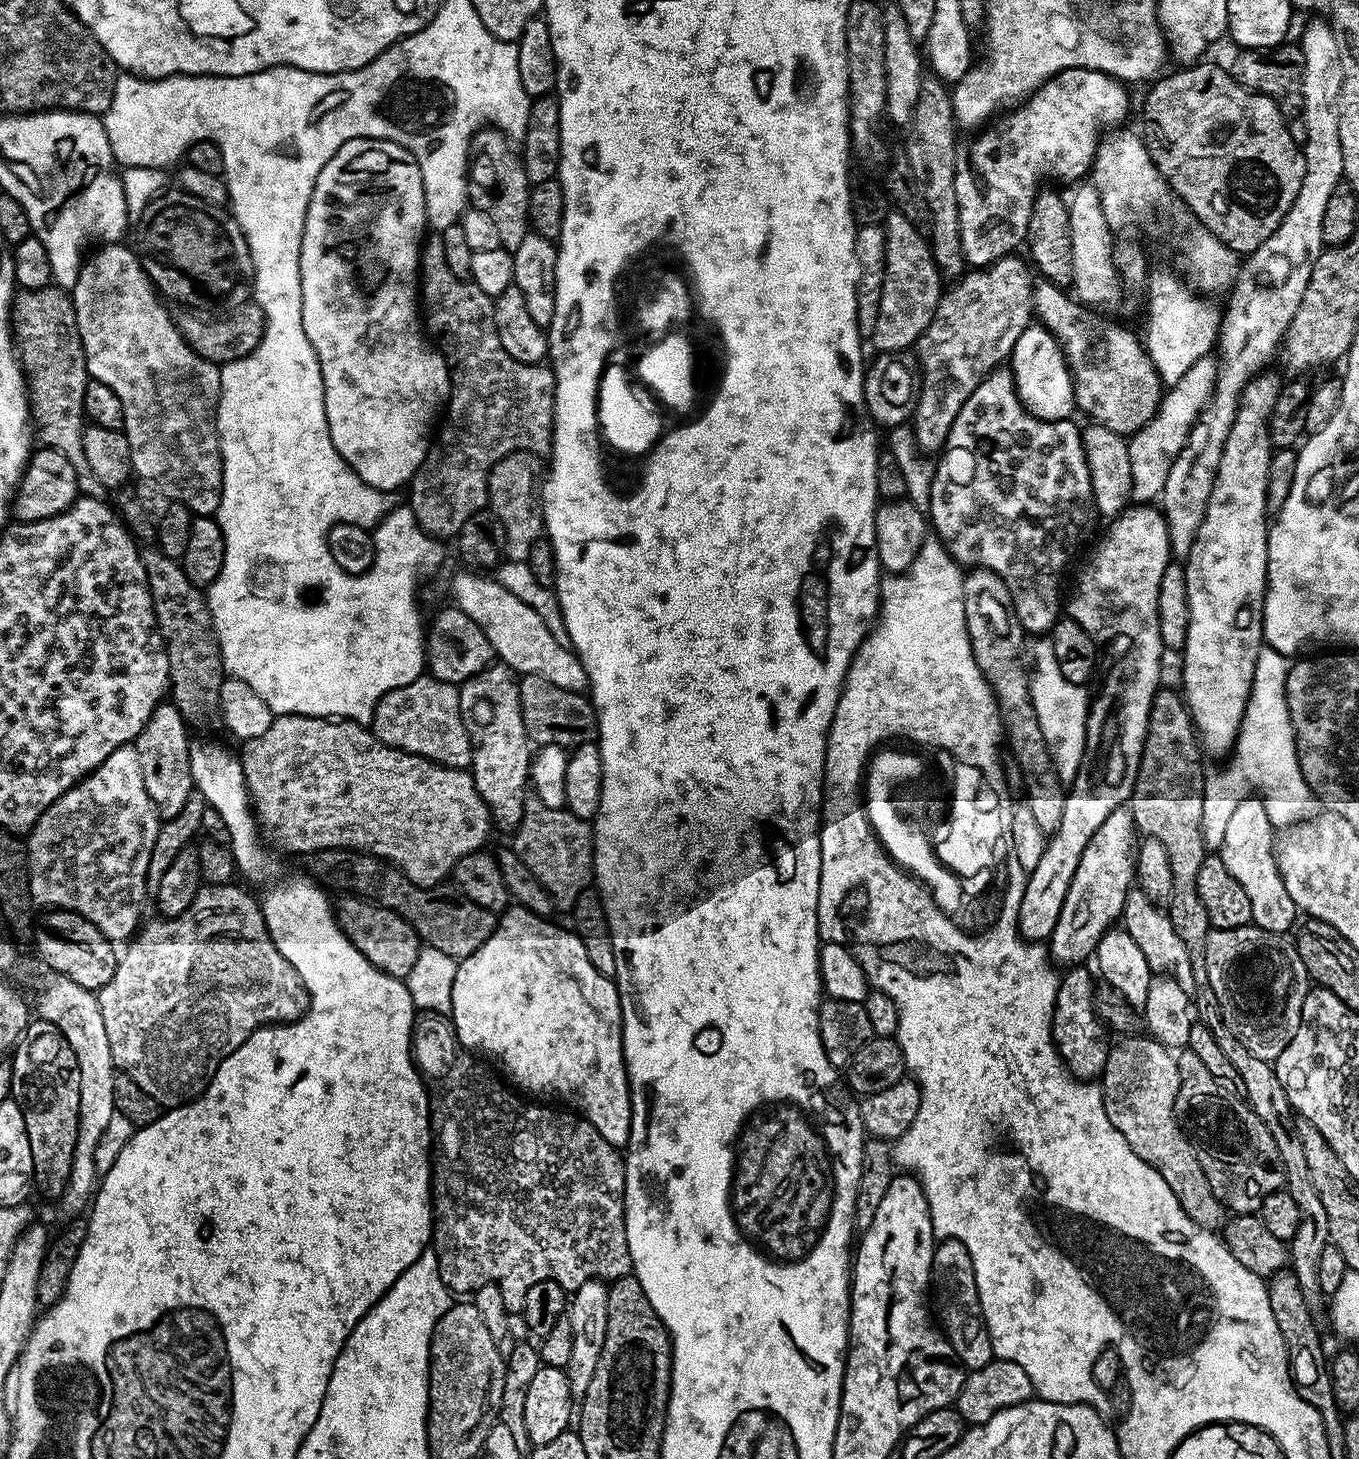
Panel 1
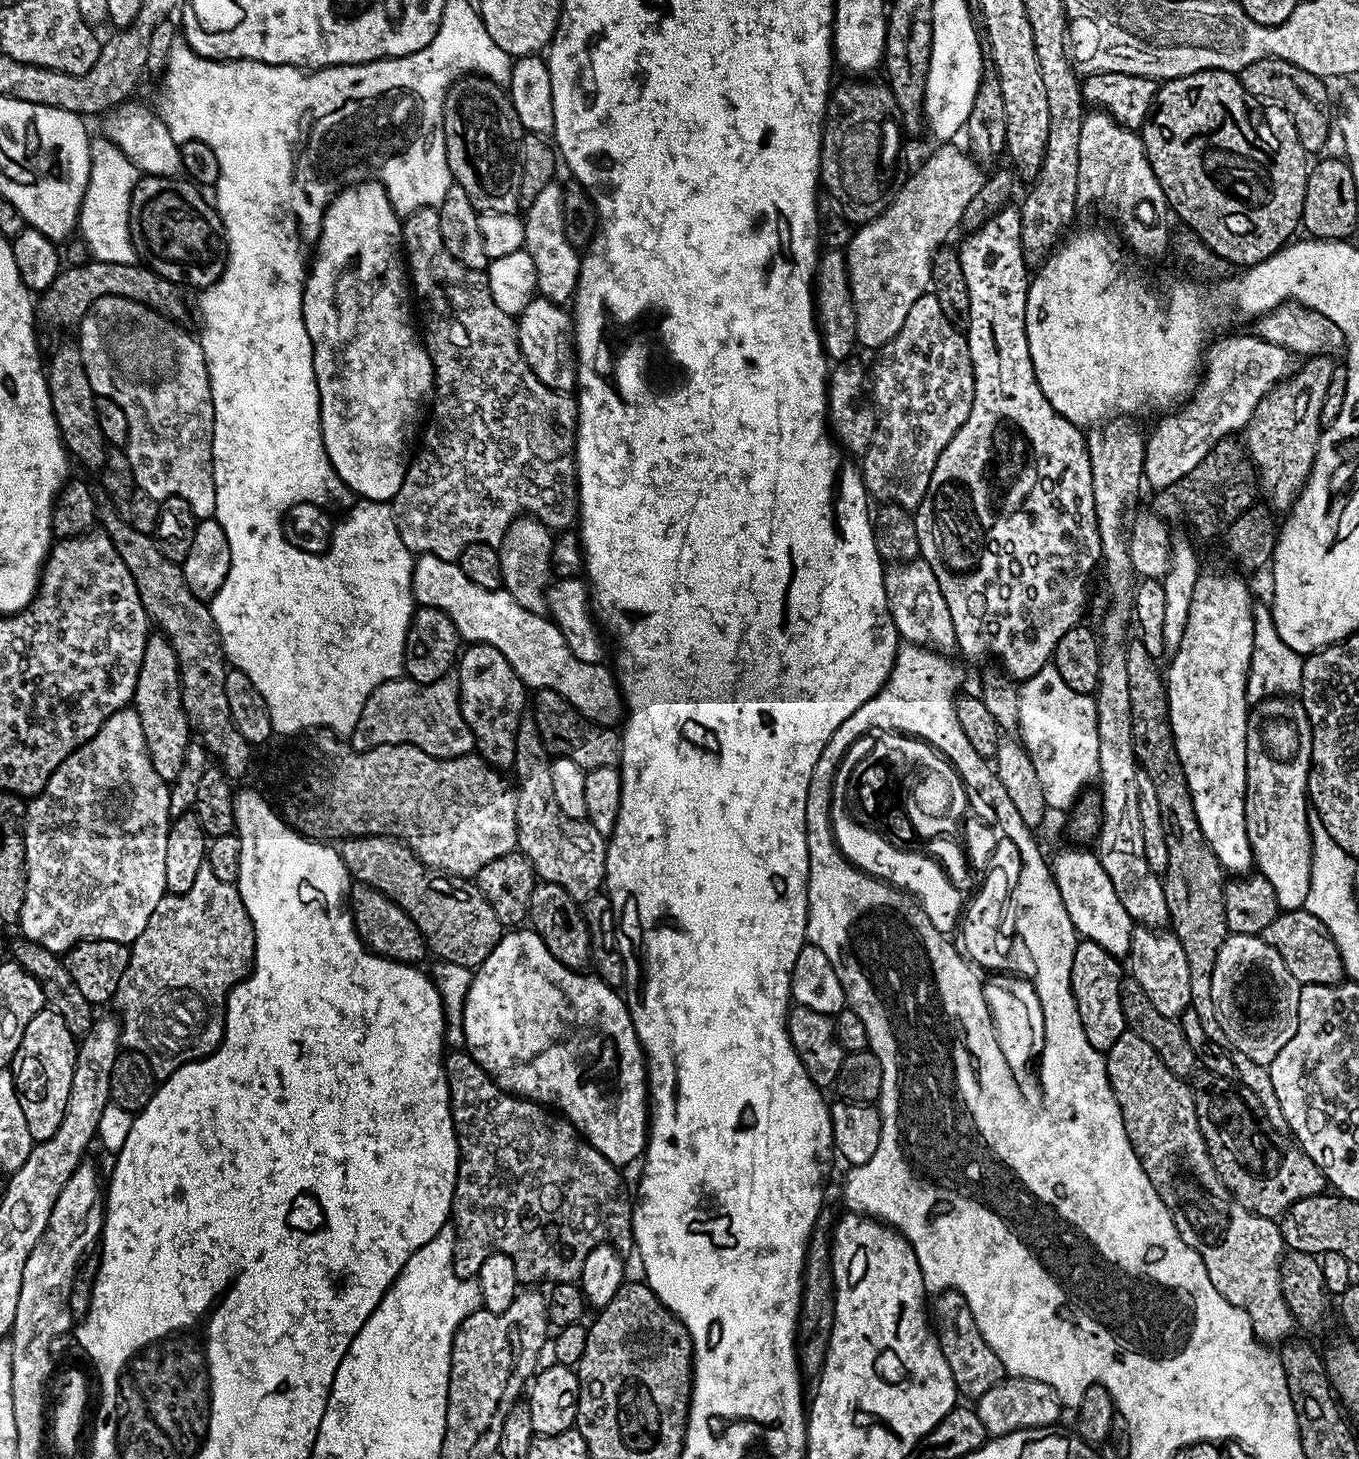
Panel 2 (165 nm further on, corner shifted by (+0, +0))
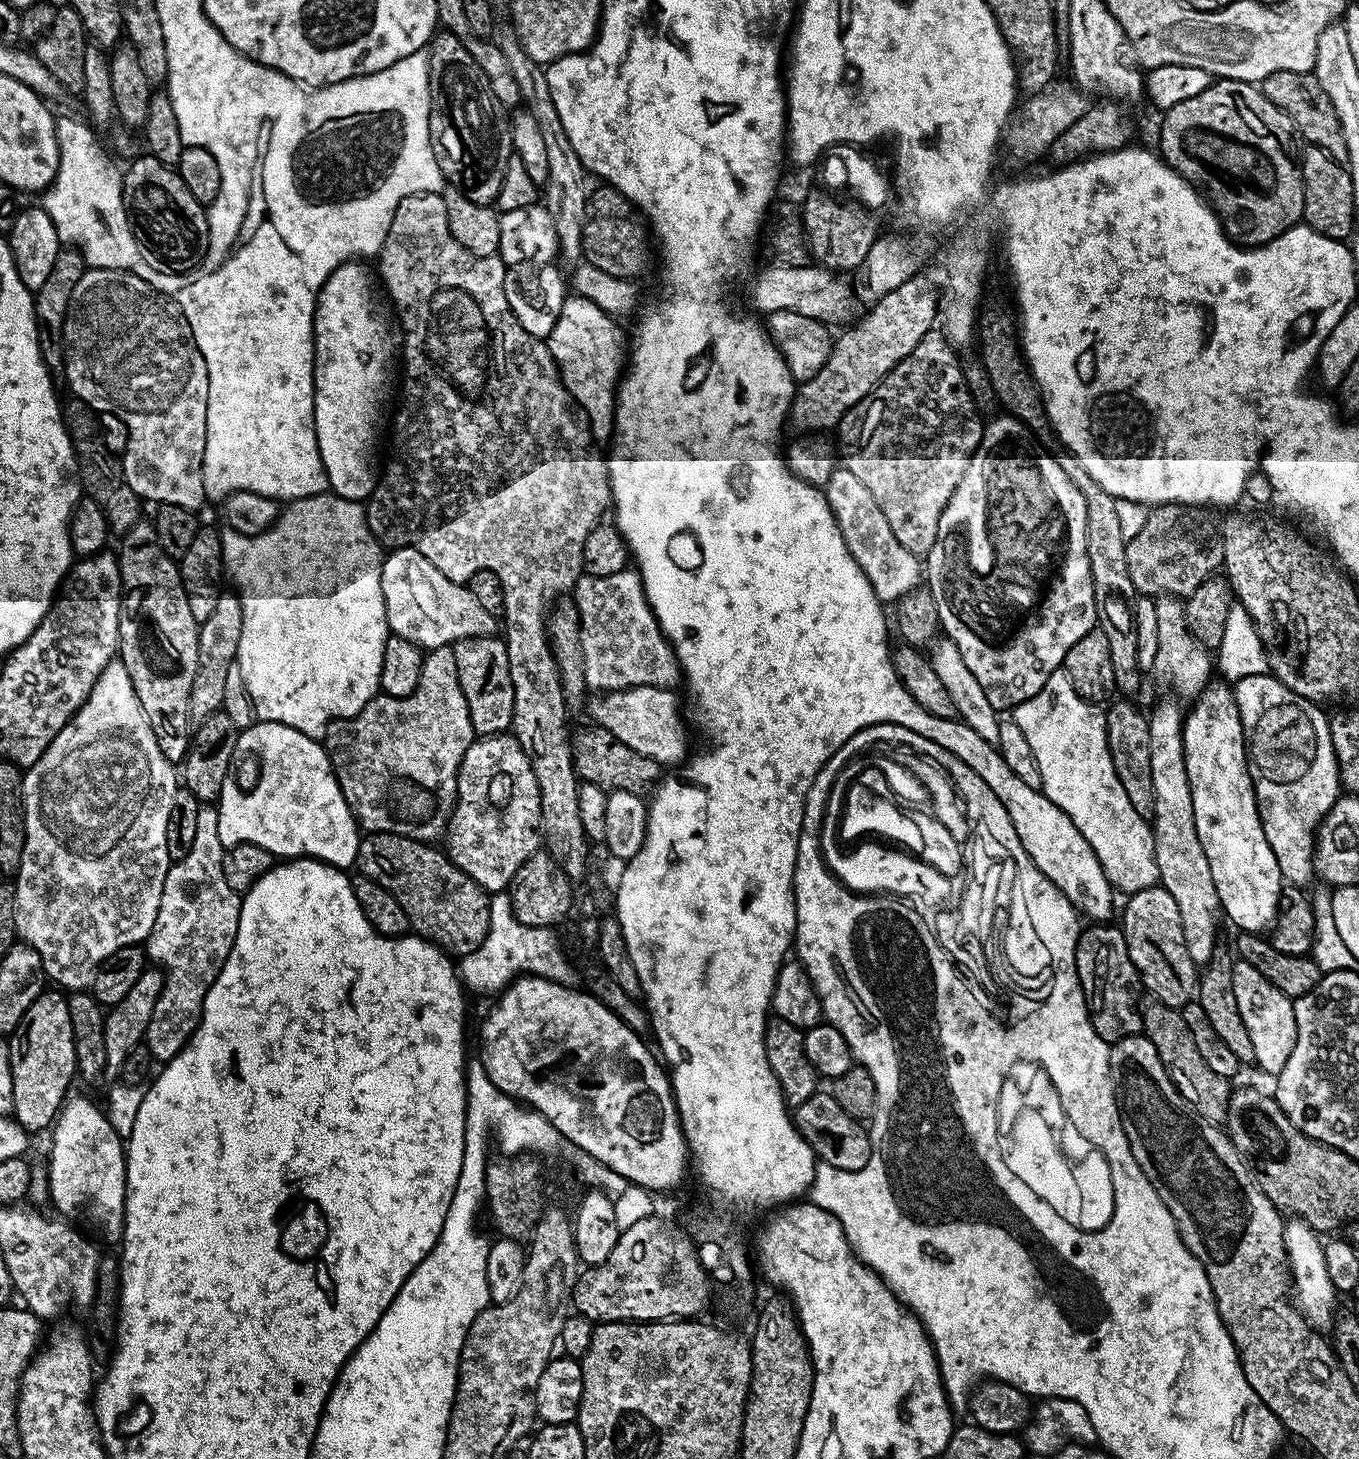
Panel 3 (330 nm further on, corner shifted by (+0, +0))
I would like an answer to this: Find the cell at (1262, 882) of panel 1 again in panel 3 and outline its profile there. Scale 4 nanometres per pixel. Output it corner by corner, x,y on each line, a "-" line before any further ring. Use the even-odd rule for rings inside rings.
1271,674
1242,678
1235,681
1234,695
1244,731
1244,747
1248,754
1248,773
1256,791
1256,805
1274,858
1278,858
1278,870
1287,883
1308,886
1314,880
1314,837
1327,812
1342,795
1340,766
1332,745
1332,725
1324,717
1324,708
1294,694
1282,681

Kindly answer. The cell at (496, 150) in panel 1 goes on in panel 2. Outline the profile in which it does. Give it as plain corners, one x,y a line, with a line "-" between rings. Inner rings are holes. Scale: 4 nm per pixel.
464,74
448,87
444,99
444,141
446,158
455,184
466,190
476,211
510,214
520,208
520,187
522,186
522,162
520,144
525,138
524,127
518,122
518,114
507,91
496,84
495,79
483,74

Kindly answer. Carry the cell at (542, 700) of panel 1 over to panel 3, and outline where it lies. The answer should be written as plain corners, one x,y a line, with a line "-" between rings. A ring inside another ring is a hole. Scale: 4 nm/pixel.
591,727
582,729
577,736
575,733
570,740
572,764
576,768
577,777
583,783
598,786
607,793
618,790
637,794
647,793
657,783
662,772
661,765
642,754
638,754
638,750
630,750
630,746
618,742
618,738
614,738
614,734
610,734
605,728

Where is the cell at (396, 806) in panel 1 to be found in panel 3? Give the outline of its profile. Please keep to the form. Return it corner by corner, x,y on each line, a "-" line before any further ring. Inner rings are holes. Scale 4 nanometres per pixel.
501,734
499,736
482,736
473,739
472,745
466,750
466,754
462,758
462,766
458,770
458,778
456,779
456,803
452,806
452,816
448,819
448,827
446,829
446,841
448,840
448,848
446,847
446,855
462,869
467,876
474,878
474,882
478,882
478,886
483,888
489,894
503,893
507,889
508,883
514,878
514,874
518,874
518,866
522,866
522,862
526,862
526,858
530,858
530,854
538,851
542,844
542,829
540,819
542,818
542,802
540,801
540,791
538,790
538,778
534,778
534,770
530,758
526,754
526,750
522,750
522,746
517,742
516,737
511,734

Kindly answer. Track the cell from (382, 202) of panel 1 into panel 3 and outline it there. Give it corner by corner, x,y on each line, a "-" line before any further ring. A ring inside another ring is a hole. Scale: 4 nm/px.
367,263
343,264
326,278
320,295
316,297
316,313
312,323
312,338
316,341
316,357
312,367
314,426
322,466
328,475
328,487
333,493
342,499
359,502
367,501
376,489
378,468
376,472
372,465
376,460
376,439
380,436
383,408
392,396
392,375
398,372
398,328
393,313
387,307
380,308
380,296
376,293
377,277
373,269
371,272
364,264

